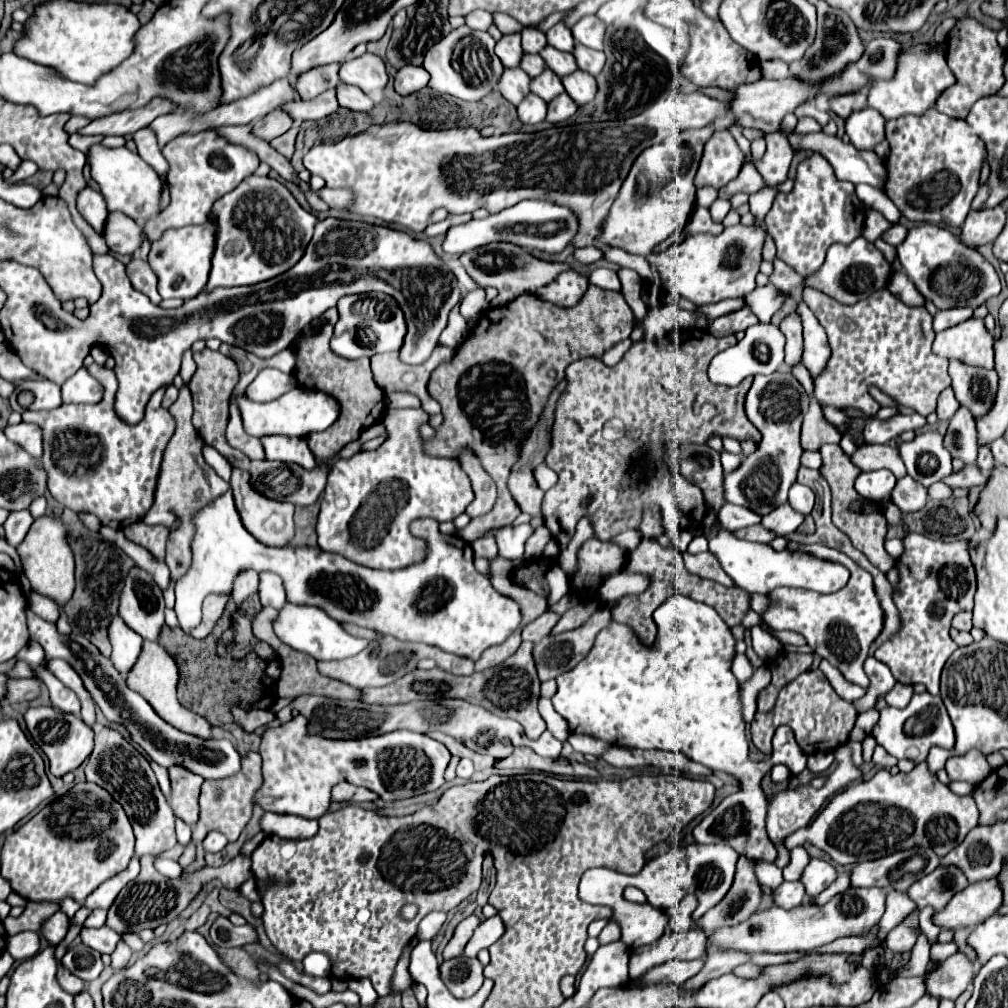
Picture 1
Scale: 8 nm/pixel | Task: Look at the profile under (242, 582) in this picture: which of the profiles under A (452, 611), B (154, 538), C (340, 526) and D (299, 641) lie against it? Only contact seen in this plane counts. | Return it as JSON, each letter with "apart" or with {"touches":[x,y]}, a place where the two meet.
{"A":{"touches":[240,574]},"B":"apart","C":"apart","D":"apart"}

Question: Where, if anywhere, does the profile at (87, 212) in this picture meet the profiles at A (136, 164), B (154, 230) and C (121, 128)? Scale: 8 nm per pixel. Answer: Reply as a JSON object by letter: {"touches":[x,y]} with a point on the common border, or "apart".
{"A":{"touches":[104,199]},"B":"apart","C":"apart"}

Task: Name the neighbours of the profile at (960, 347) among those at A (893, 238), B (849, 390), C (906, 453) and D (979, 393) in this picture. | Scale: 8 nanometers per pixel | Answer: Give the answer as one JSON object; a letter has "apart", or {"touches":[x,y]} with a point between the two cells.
{"A":"apart","B":{"touches":[934,352]},"C":"apart","D":{"touches":[971,365]}}

